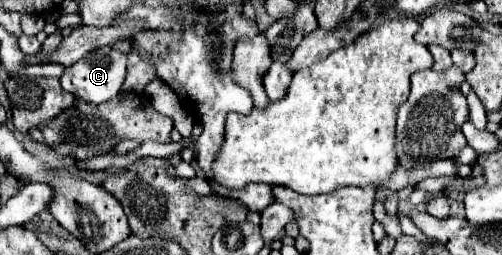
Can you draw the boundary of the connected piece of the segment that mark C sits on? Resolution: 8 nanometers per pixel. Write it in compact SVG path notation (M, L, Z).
M100 47L92 53L86 53L74 65L66 67L64 75L60 77L60 83L62 83L64 91L76 95L78 99L84 99L92 105L100 105L118 95L118 91L124 83L124 77L126 77L126 55L112 47Z

